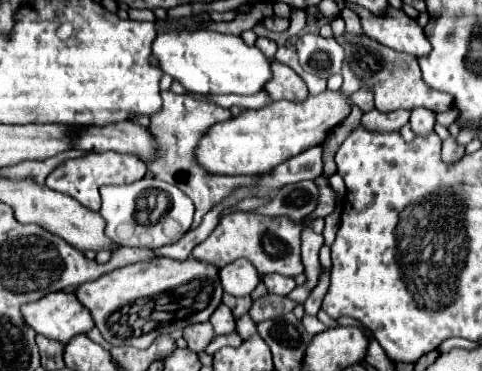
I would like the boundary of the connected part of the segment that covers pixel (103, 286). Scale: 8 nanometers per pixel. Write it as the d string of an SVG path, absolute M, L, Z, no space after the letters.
M155 257L115 269L97 281L83 283L75 293L91 311L105 341L147 349L159 335L179 335L187 325L205 323L219 307L223 289L217 265L193 257L185 261Z

